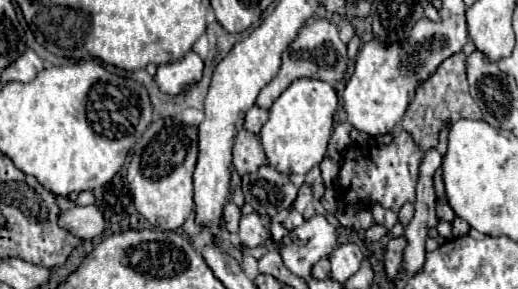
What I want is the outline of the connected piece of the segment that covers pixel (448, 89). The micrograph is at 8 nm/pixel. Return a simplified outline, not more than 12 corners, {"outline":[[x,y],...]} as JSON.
{"outline":[[465,54],[443,60],[401,126],[423,150],[445,120],[481,118]]}

